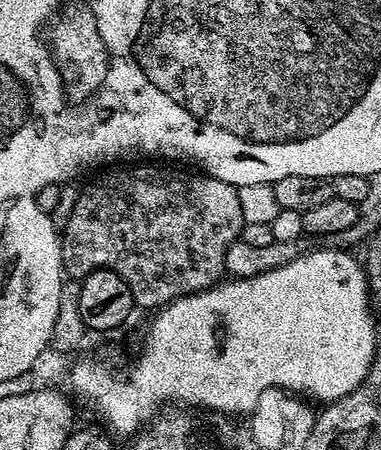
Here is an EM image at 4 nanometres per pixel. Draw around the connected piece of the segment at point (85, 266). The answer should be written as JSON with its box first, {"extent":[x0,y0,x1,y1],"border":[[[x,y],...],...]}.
{"extent":[60,163,244,310],"border":[[[136,163],[133,169],[124,169],[128,167],[116,167],[105,177],[97,179],[93,185],[88,185],[85,189],[79,190],[76,202],[74,203],[74,211],[68,214],[68,221],[62,227],[62,236],[60,239],[60,250],[62,251],[62,263],[64,264],[65,274],[72,279],[83,279],[86,275],[90,275],[99,269],[109,269],[118,275],[122,275],[122,279],[126,279],[126,283],[132,292],[132,300],[137,306],[140,305],[144,309],[159,310],[165,305],[169,305],[172,301],[177,301],[180,297],[185,297],[191,293],[200,293],[204,289],[210,289],[217,284],[225,276],[224,260],[226,259],[227,249],[230,248],[235,241],[241,240],[241,233],[244,230],[244,220],[242,219],[242,203],[238,203],[238,195],[240,194],[237,186],[226,183],[217,177],[207,175],[199,175],[195,177],[192,173],[175,173],[172,169],[159,169],[156,163]]]}

